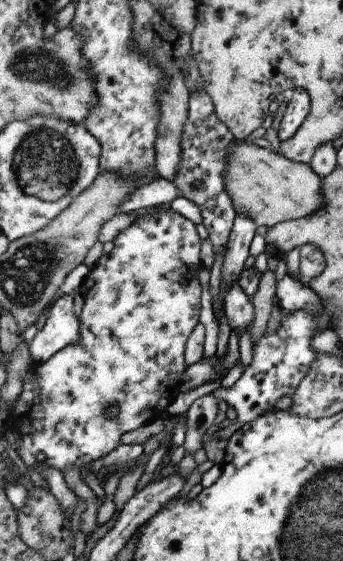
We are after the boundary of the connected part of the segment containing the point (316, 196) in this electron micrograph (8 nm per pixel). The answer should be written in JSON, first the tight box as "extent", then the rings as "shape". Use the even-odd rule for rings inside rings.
{"extent":[226,140,325,229],"shape":[[[250,140],[236,141],[230,146],[226,174],[227,190],[232,196],[234,205],[237,206],[238,213],[250,216],[260,227],[265,225],[270,229],[282,221],[305,218],[322,210],[325,204],[323,179],[311,164],[292,161],[282,152],[262,148]]]}

